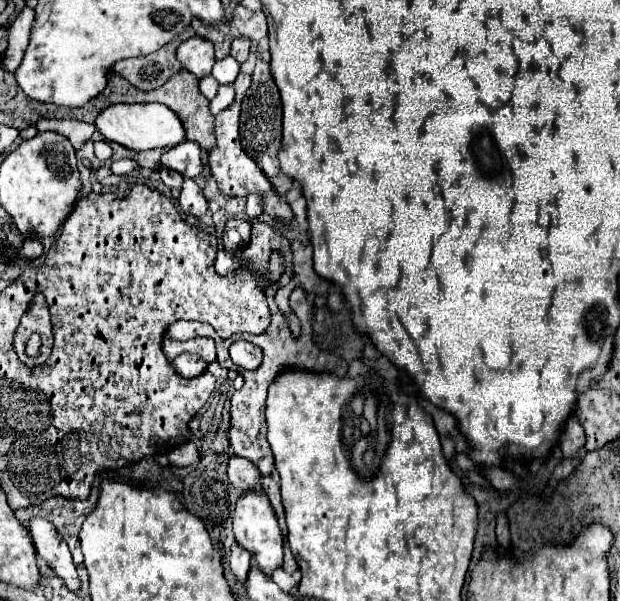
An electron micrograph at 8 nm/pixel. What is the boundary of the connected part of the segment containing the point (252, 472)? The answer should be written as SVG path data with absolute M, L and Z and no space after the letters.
M232 455L228 461L228 479L236 489L254 489L260 473L252 461Z

